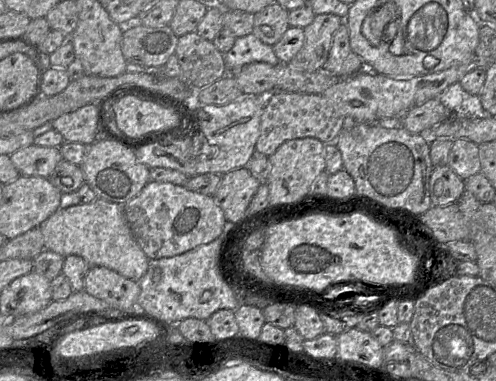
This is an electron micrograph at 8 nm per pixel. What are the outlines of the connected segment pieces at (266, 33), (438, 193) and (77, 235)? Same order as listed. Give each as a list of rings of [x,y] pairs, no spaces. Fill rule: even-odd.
[[[277,2],[254,14],[252,33],[263,43],[274,46],[290,27],[289,11]]]
[[[448,165],[433,168],[429,180],[432,206],[446,206],[455,203],[465,191],[465,181]]]
[[[97,198],[90,203],[80,203],[58,209],[39,228],[45,240],[45,249],[64,257],[78,255],[91,266],[104,266],[122,276],[139,281],[146,273],[149,258],[135,239],[124,213],[124,204]]]

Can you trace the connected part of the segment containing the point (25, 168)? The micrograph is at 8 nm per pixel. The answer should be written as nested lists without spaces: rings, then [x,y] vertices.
[[[31,144],[12,153],[10,159],[20,175],[49,178],[63,157],[60,147]]]

